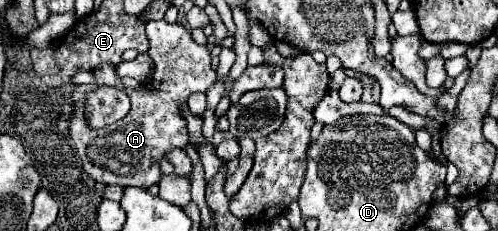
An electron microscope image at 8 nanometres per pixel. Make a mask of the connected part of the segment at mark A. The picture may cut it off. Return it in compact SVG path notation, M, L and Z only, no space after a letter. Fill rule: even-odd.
M149 20L146 25L149 40L148 54L155 70L153 80L141 84L139 88L123 88L131 98L129 114L105 128L91 130L83 116L81 102L75 102L69 134L75 142L77 154L83 162L83 170L103 184L117 186L139 186L149 188L161 178L159 158L175 146L185 146L189 142L185 118L179 114L179 106L187 102L193 92L207 92L215 82L215 72L211 70L211 52L207 46L199 46L191 30L181 24L169 24L167 20Z

